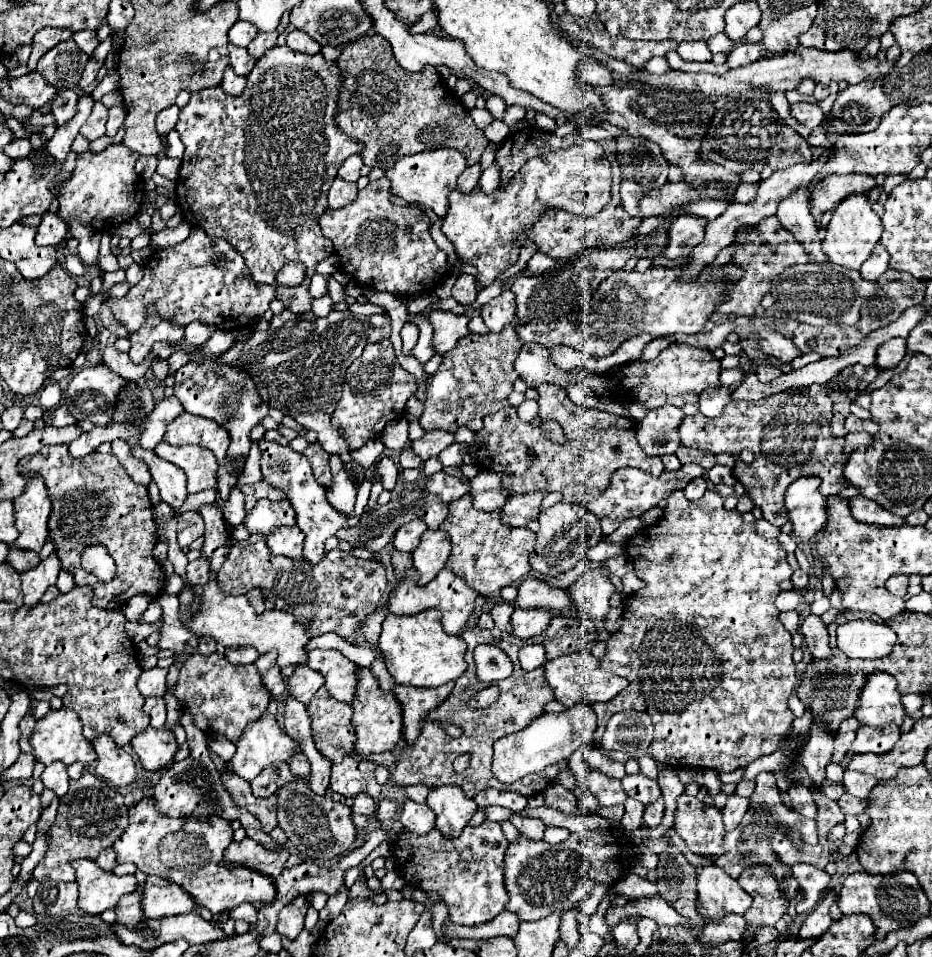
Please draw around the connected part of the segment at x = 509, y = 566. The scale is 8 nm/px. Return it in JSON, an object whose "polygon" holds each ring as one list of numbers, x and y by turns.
{"polygon":[[465,495,449,505,449,515,439,527,451,539,451,555,445,567,461,577,471,589,485,597,497,597,499,591,517,583,531,571,529,553,535,545,535,533,529,529,513,529,499,523,499,509,493,513,477,511,471,507,471,497]]}

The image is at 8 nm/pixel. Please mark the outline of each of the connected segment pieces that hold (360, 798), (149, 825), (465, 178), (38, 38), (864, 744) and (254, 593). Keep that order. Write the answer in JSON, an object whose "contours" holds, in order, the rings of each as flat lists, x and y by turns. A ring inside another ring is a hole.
{"contours":[[[359,793,357,797,355,797,355,803,353,803,353,813,361,813,361,815,373,815,375,813,375,799,373,797,369,797,369,795,365,795,365,793]],[[143,797,137,805,129,807,129,827,123,831,121,839,113,843,113,849,117,853,117,863,135,863,143,873,157,875,163,879,169,879,177,885,181,885,199,905,205,905,213,915,235,909,241,903,273,903,277,897,277,887,273,885,271,877,265,877,263,873,257,873,255,869,245,869,243,865,235,865,235,873,229,873,225,865,225,849,233,841,233,829,229,821,223,817,209,817,209,821,193,821,185,817,165,817,157,813,157,807,153,803,153,797]],[[479,163,467,167,467,169,457,177,457,191,461,191,461,193,473,191,473,187,479,183,479,175,481,175]],[[45,27,41,31,35,33,33,37,33,51,31,51,31,57,29,57,29,71,33,71,37,67,37,61,41,55,45,55,49,49,53,49,57,43,61,41,67,41,71,39,71,31,69,29,51,29,51,27]],[[861,725,857,731,857,737,851,745,853,753,887,753,891,745,879,745,879,729,871,729,867,725]],[[251,589,251,591,247,591,247,599,249,599,249,603,253,605,253,609,255,609,257,613,263,613,263,611,265,611,261,589]]]}

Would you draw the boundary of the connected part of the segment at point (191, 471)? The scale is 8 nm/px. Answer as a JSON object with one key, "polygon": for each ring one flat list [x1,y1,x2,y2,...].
{"polygon":[[161,441,153,449,165,461,181,467,187,475,187,491,199,493,205,489,217,489,217,459,209,449,187,445,187,447,171,447,169,443]]}

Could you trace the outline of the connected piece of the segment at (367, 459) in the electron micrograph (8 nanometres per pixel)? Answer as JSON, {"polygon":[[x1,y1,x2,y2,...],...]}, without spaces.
{"polygon":[[379,437,377,439,369,439,361,449,357,449,355,453,351,453,353,463,359,465,361,469,369,469,381,457,383,449,385,449,385,445,381,443]]}

